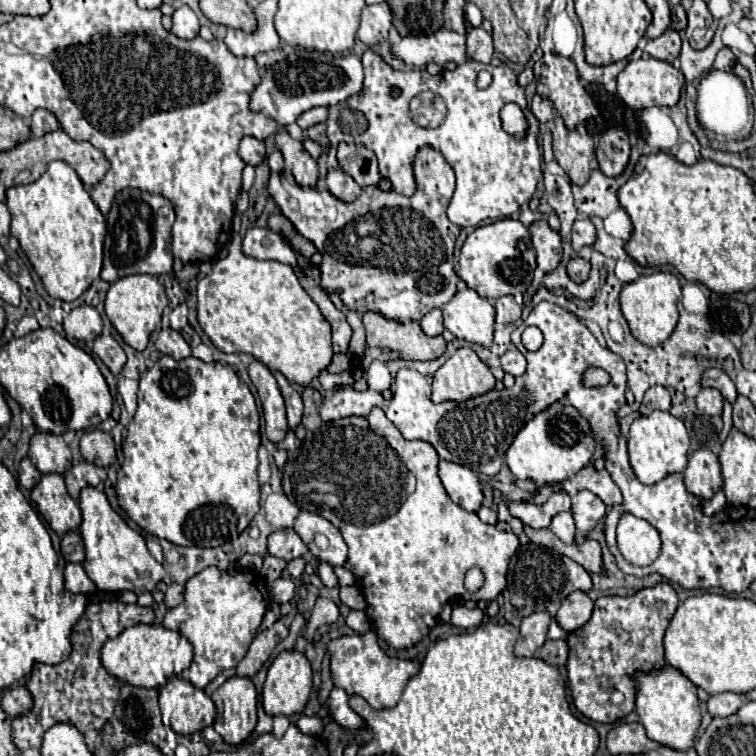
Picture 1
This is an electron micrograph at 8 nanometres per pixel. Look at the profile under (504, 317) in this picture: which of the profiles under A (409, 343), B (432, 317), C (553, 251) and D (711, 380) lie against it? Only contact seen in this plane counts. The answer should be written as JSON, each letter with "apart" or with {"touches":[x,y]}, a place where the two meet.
{"A":"apart","B":"apart","C":"apart","D":"apart"}

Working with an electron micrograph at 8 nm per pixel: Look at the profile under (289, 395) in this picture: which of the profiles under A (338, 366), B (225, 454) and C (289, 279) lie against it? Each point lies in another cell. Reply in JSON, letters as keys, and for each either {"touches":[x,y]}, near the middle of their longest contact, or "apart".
{"A":"apart","B":"apart","C":{"touches":[286,378]}}

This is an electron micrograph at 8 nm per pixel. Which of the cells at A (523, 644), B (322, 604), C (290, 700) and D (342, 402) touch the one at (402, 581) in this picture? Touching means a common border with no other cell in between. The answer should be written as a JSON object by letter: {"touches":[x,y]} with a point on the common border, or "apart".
{"A":"apart","B":"apart","C":"apart","D":{"touches":[354,415]}}

